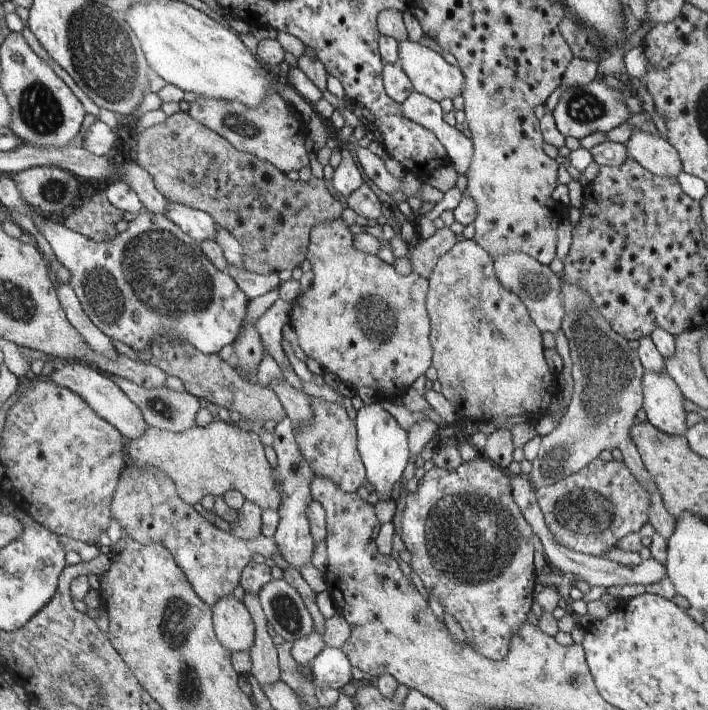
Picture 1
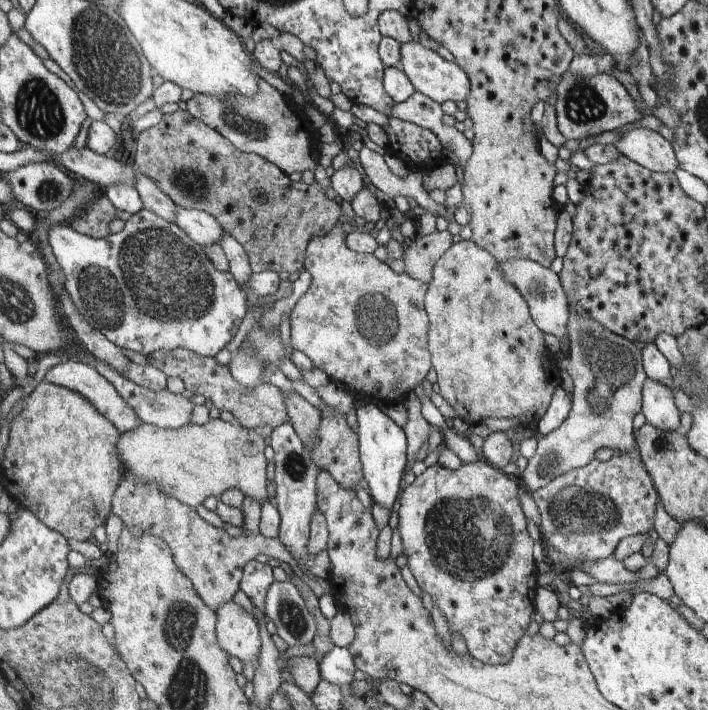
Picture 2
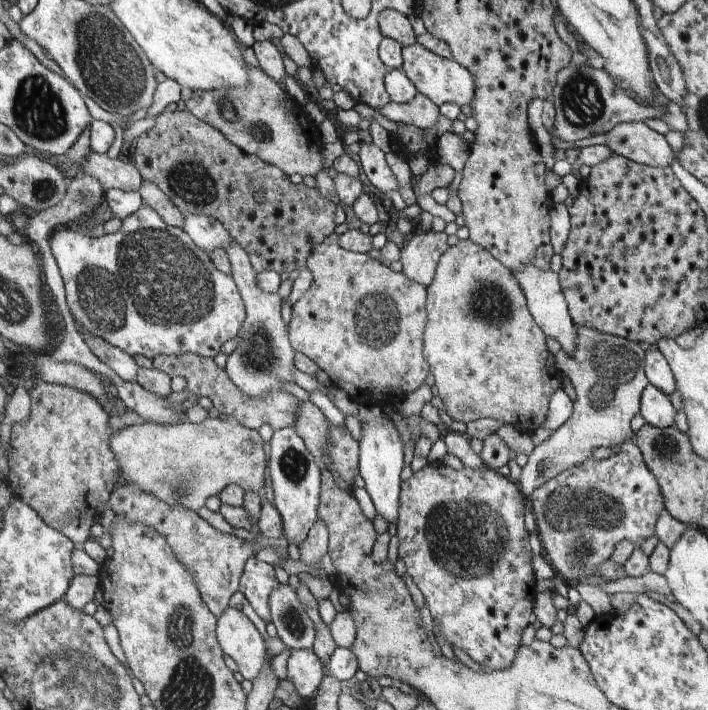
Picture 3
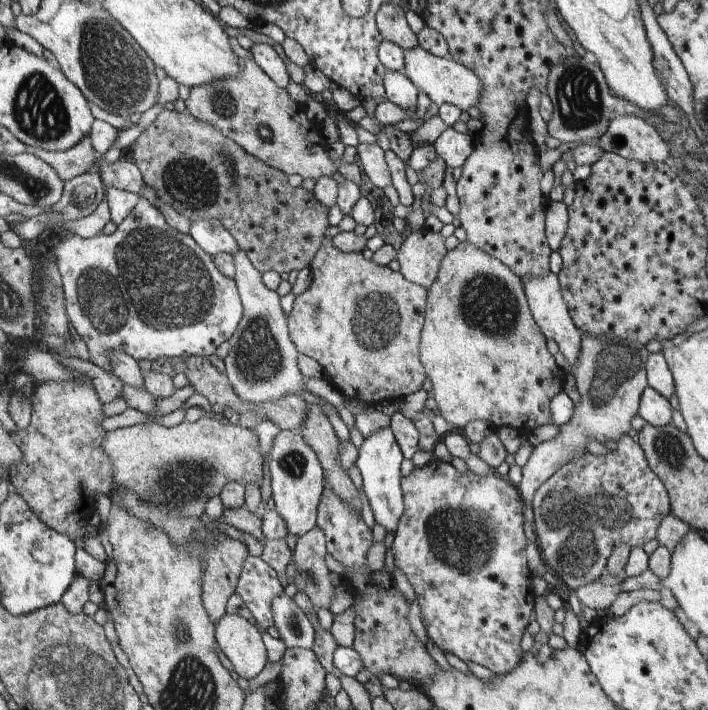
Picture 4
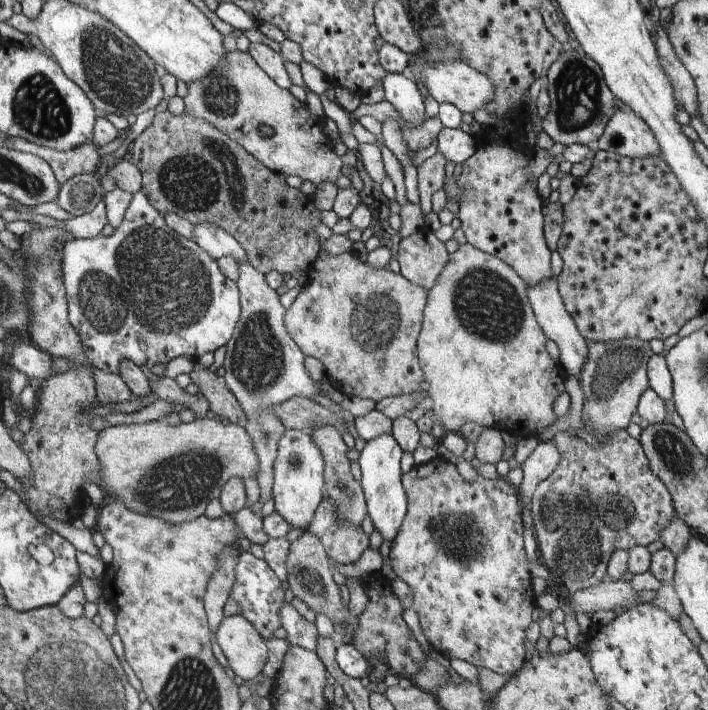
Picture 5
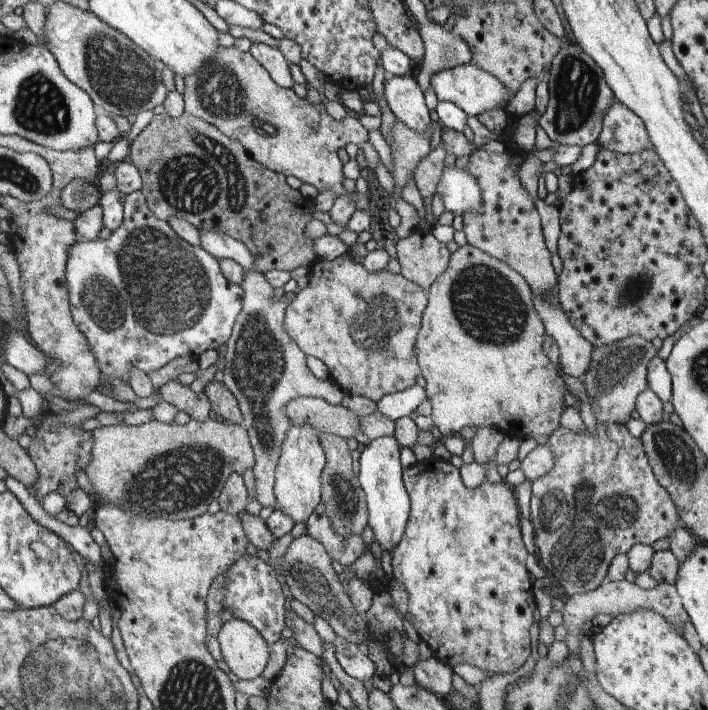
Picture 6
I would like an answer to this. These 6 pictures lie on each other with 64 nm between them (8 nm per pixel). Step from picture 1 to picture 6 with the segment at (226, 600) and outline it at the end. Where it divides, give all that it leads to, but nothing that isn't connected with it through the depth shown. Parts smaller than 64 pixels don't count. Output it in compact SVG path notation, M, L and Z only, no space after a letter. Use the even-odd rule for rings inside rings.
M231 617L217 634L223 661L244 680L261 676L268 664L268 648L255 626L238 617Z

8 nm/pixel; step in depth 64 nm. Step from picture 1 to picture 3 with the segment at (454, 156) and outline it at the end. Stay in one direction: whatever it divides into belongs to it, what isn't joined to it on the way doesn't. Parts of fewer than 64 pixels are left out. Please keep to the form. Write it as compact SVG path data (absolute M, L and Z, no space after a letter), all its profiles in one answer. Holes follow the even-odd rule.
M416 93L407 103L390 101L378 111L392 122L414 125L425 130L432 129L441 114L439 106L422 93Z

